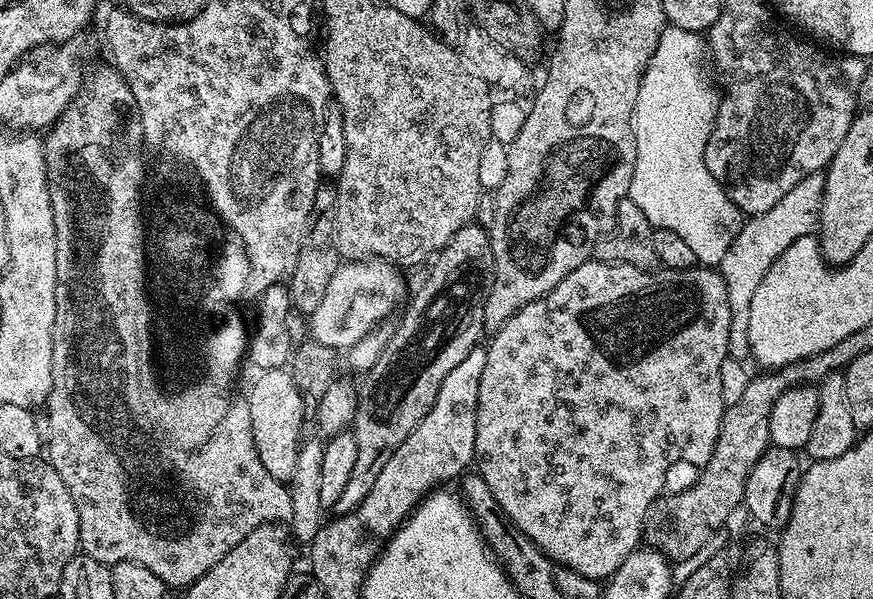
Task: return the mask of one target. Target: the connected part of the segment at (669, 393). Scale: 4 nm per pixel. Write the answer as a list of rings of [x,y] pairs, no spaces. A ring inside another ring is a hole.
[[[589,258],[585,264],[566,274],[554,290],[522,306],[496,331],[492,341],[487,341],[486,366],[482,369],[482,382],[478,382],[474,468],[486,486],[490,486],[490,494],[498,498],[498,506],[506,510],[514,526],[518,526],[518,530],[522,530],[522,534],[534,541],[552,561],[591,580],[607,581],[616,573],[618,566],[626,562],[628,555],[641,547],[644,519],[664,492],[664,479],[672,464],[680,459],[695,466],[703,466],[707,462],[724,417],[721,367],[723,360],[729,357],[730,326],[731,308],[726,282],[715,267],[649,270]]]

